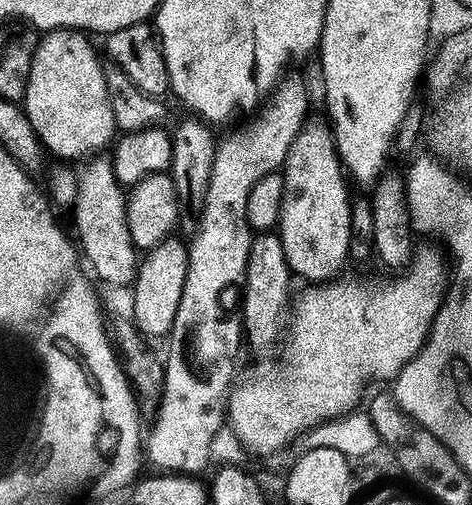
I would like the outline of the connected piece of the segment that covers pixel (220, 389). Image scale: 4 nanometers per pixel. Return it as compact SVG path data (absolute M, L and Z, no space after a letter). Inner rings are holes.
M290 74L279 79L275 89L262 103L258 111L259 119L248 130L218 139L203 209L198 213L197 225L189 238L187 275L185 288L181 292L181 304L177 304L177 316L173 316L173 328L165 346L167 367L164 372L163 395L159 411L150 423L151 431L148 434L146 431L145 434L145 458L156 466L156 471L202 475L202 470L207 466L207 457L211 454L211 441L214 440L219 425L224 425L225 405L233 384L231 376L235 372L235 357L239 354L239 342L241 346L245 338L240 319L236 315L234 318L231 313L234 310L236 313L241 287L247 281L247 261L253 237L253 229L246 220L246 202L252 188L262 177L282 167L297 132L309 118L309 91L304 75Z

